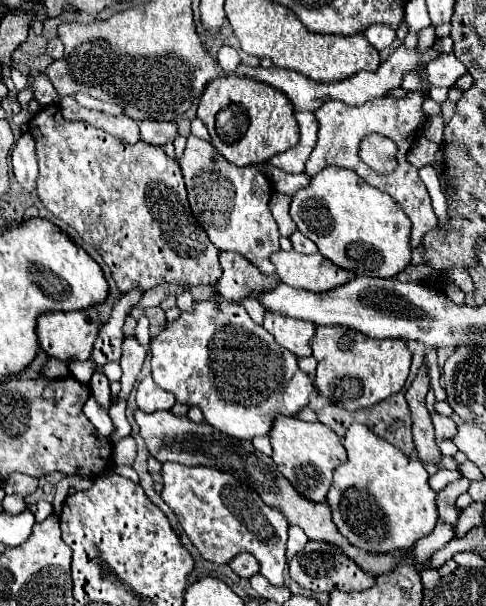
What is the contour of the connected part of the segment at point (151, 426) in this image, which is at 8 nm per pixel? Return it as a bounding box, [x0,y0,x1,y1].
[135,409,405,577]

